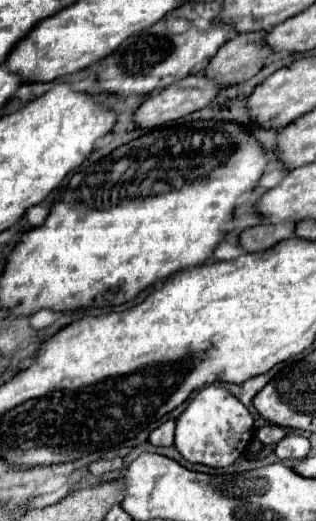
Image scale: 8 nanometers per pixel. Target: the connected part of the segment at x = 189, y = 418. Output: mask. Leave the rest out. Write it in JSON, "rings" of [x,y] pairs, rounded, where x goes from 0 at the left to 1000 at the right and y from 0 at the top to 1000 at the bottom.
{"rings":[[[703,741],[639,745],[595,775],[595,783],[557,806],[557,848],[551,856],[608,891],[646,891],[671,898],[728,894],[797,848],[804,802],[785,783]]]}

